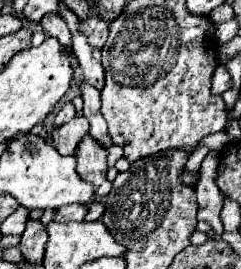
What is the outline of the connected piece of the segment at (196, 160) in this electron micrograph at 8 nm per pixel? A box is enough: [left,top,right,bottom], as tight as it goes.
[186,147,208,173]

